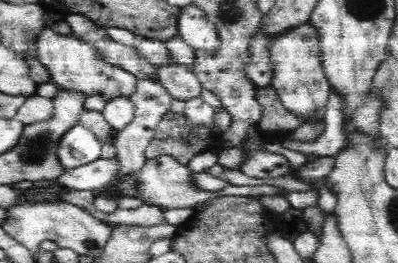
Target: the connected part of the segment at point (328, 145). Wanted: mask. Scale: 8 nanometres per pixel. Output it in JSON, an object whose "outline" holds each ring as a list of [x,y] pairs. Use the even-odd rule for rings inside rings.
{"outline":[[[332,93],[329,99],[329,108],[326,111],[326,118],[324,118],[325,128],[323,134],[314,139],[311,145],[296,144],[295,141],[284,141],[284,146],[302,154],[322,153],[324,156],[332,156],[343,145],[343,134],[339,130],[339,124],[341,123],[339,111],[340,103]]]}

